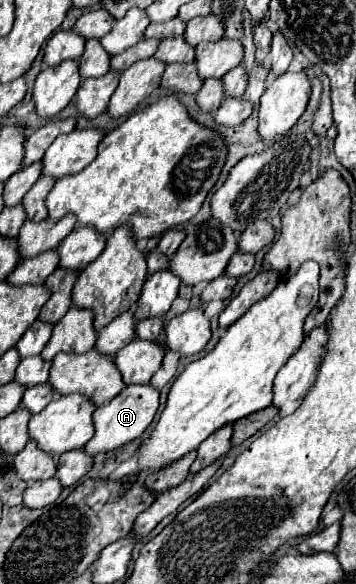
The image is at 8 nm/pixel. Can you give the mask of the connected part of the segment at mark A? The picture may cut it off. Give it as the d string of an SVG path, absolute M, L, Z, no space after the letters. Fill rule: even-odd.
M150 384L144 386L126 386L116 398L112 398L110 402L104 402L102 406L98 406L94 410L94 436L92 440L82 448L88 456L96 456L102 452L112 452L124 444L128 444L134 438L140 438L142 432L150 426L150 422L154 420L154 414L158 410L158 400L160 400L160 392L156 388L152 388Z

